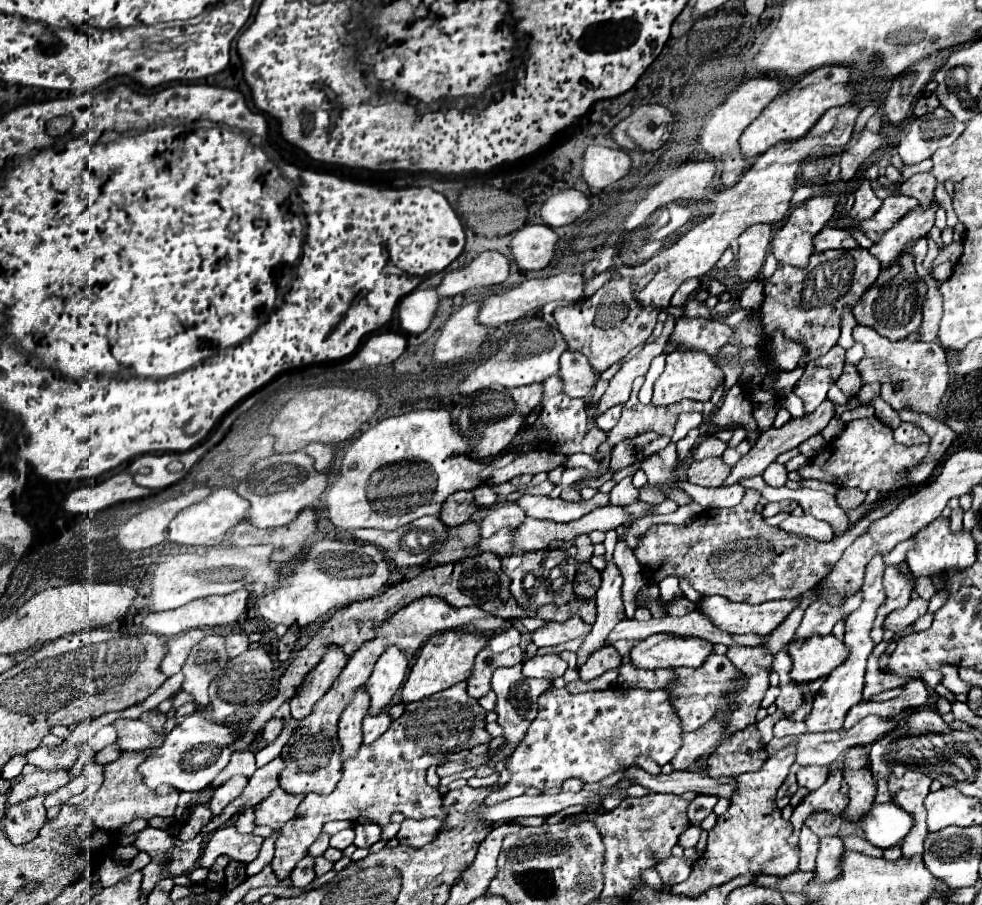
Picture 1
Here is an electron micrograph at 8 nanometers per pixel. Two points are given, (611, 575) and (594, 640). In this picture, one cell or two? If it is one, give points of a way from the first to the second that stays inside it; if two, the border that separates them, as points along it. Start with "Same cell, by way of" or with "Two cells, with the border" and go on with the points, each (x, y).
Same cell, by way of (606, 590), (595, 639)

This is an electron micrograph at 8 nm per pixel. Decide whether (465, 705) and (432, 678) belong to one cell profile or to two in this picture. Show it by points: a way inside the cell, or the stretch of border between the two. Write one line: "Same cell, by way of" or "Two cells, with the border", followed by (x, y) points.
Two cells, with the border (405, 703), (418, 702), (423, 698), (434, 696), (437, 692), (442, 692), (459, 682), (466, 681)

